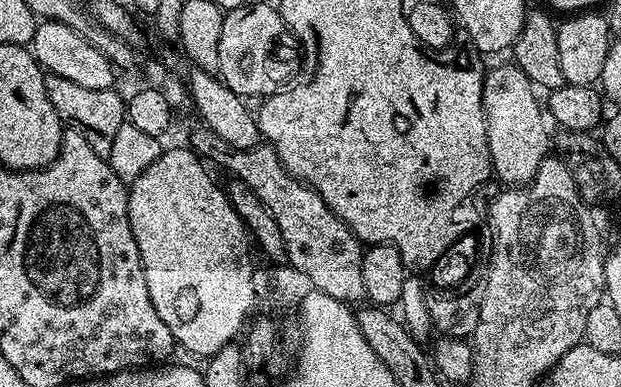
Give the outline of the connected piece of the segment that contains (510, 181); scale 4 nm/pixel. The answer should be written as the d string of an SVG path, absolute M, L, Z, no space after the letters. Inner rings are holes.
M516 63L497 65L486 72L483 83L483 111L487 123L489 163L495 177L505 187L524 187L532 181L539 163L550 156L549 129L545 126L547 113L537 102L538 90L523 75Z

